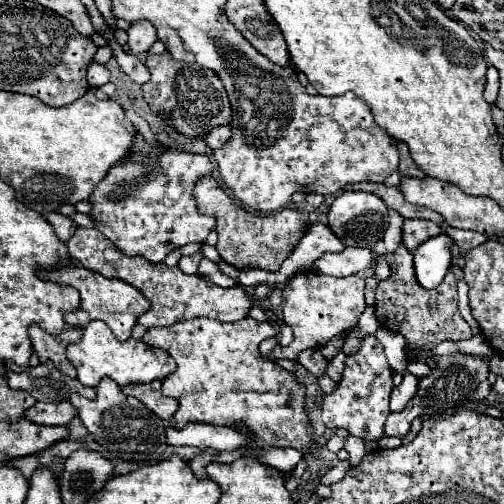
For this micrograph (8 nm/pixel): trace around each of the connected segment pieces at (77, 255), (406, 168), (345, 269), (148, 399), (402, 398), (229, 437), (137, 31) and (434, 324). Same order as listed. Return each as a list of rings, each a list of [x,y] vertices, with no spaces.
[[[78,228],[70,238],[70,242],[66,242],[66,246],[68,254],[82,266],[100,272],[108,278],[120,278],[136,286],[146,296],[150,308],[137,319],[137,323],[144,328],[172,326],[178,320],[188,320],[196,316],[206,316],[220,322],[234,322],[244,318],[248,310],[254,306],[252,298],[240,286],[232,286],[232,290],[218,288],[216,284],[204,280],[198,274],[184,274],[178,266],[170,268],[164,262],[152,264],[144,256],[126,256],[122,250],[114,248],[114,242],[110,242],[100,230]]]
[[[394,140],[398,152],[400,152],[400,166],[398,166],[398,172],[400,172],[400,178],[426,178],[426,172],[422,172],[418,168],[418,164],[412,160],[410,152],[408,152],[408,146],[400,140]]]
[[[344,248],[342,252],[328,252],[326,256],[320,256],[314,264],[314,272],[344,278],[370,268],[376,262],[376,258],[378,256],[368,248]]]
[[[160,380],[148,382],[148,384],[130,384],[126,388],[122,388],[124,394],[136,396],[138,400],[142,400],[156,416],[170,420],[178,408],[178,400],[176,398],[168,398],[160,392]]]
[[[406,374],[406,376],[404,376],[402,384],[392,390],[392,398],[390,398],[390,410],[392,410],[392,412],[400,412],[400,410],[404,410],[404,408],[408,406],[408,402],[410,402],[410,400],[414,398],[414,394],[416,394],[418,382],[420,382],[420,380],[418,380],[414,374]]]
[[[190,422],[184,428],[166,428],[168,444],[186,444],[196,446],[200,450],[214,448],[214,450],[236,450],[246,444],[244,436],[228,426],[214,426],[204,422]]]
[[[140,22],[132,24],[128,30],[128,46],[132,54],[142,54],[148,52],[148,48],[158,40],[156,28],[150,22]]]
[[[398,244],[392,254],[386,254],[386,262],[392,270],[390,278],[380,282],[376,288],[376,318],[380,326],[402,334],[406,338],[406,352],[414,352],[416,362],[424,362],[426,356],[442,342],[442,340],[468,340],[472,338],[472,330],[466,320],[458,312],[458,296],[456,296],[456,278],[448,272],[442,284],[436,290],[426,290],[418,284],[414,274],[414,258],[412,252]]]

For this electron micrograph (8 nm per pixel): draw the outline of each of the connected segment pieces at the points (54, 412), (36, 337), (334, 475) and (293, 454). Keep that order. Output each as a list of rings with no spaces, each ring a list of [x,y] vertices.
[[[38,402],[26,410],[28,420],[36,424],[48,424],[48,426],[66,426],[74,416],[76,412],[70,402],[54,402],[54,404]]]
[[[32,324],[28,328],[32,346],[38,354],[40,360],[52,360],[56,364],[58,370],[66,372],[68,376],[76,376],[76,368],[74,364],[66,358],[66,346],[70,342],[78,342],[82,336],[82,328],[74,328],[74,326],[66,326],[60,334],[50,334],[44,332],[38,324]]]
[[[342,460],[342,462],[338,462],[336,466],[332,466],[326,474],[324,474],[324,478],[318,482],[318,484],[334,484],[334,482],[338,482],[346,472],[350,470],[350,460]]]
[[[267,447],[258,454],[260,462],[270,464],[272,468],[278,468],[282,472],[293,470],[302,458],[303,454],[294,448]]]

